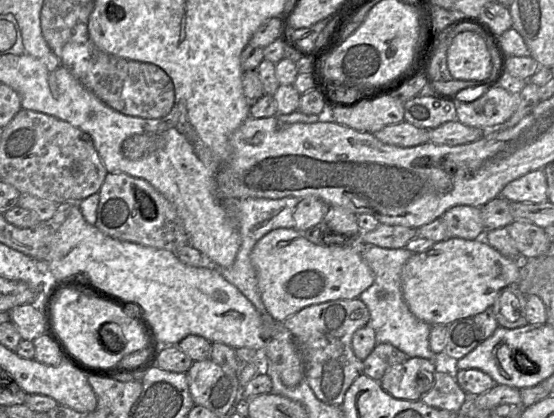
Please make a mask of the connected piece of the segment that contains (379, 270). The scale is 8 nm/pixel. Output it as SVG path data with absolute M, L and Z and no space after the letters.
M360 242L360 253L375 275L373 284L358 298L369 310L370 319L365 326L374 330L377 344L389 343L404 352L409 358L420 357L431 360L437 365L437 370L439 367L444 367L444 363L451 363L430 349L429 335L432 325L414 316L403 298L401 272L413 252L406 247L388 249Z

